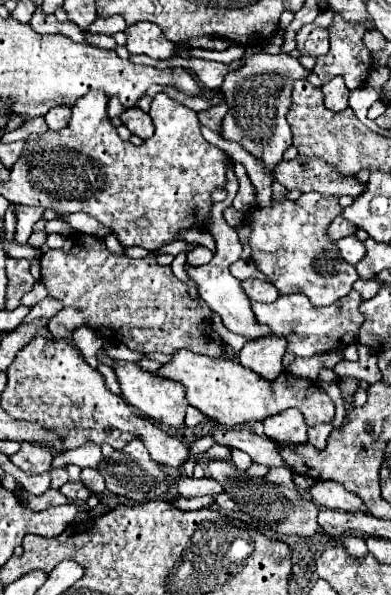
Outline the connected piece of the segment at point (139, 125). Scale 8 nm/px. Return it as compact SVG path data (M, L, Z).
M131 107L127 109L123 115L121 115L121 121L123 125L137 137L141 139L147 139L153 135L153 123L151 123L151 117L147 113L143 113L139 107Z

